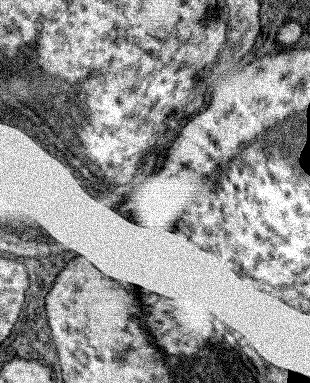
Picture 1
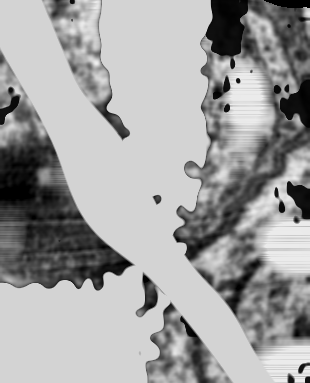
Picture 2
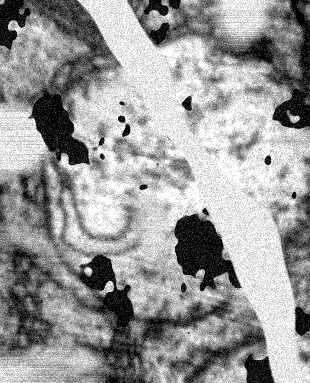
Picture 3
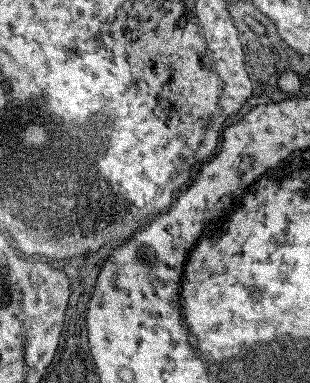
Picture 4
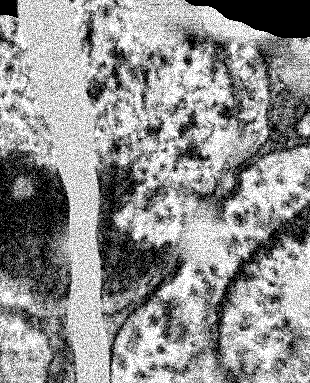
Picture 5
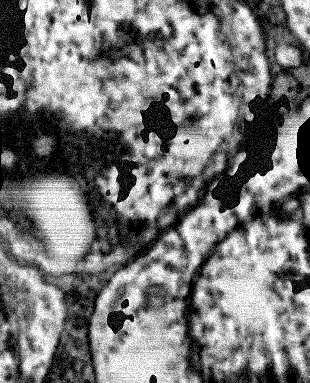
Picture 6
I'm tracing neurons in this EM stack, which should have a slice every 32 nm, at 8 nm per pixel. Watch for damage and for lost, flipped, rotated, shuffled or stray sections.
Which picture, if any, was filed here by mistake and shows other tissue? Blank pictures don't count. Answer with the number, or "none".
3

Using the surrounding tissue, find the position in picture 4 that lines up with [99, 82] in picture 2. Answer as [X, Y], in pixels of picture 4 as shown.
[33, 69]

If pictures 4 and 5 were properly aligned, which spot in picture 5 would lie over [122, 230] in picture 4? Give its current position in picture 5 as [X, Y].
[142, 290]

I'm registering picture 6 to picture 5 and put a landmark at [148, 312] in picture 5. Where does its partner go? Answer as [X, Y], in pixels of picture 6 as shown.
[130, 275]

